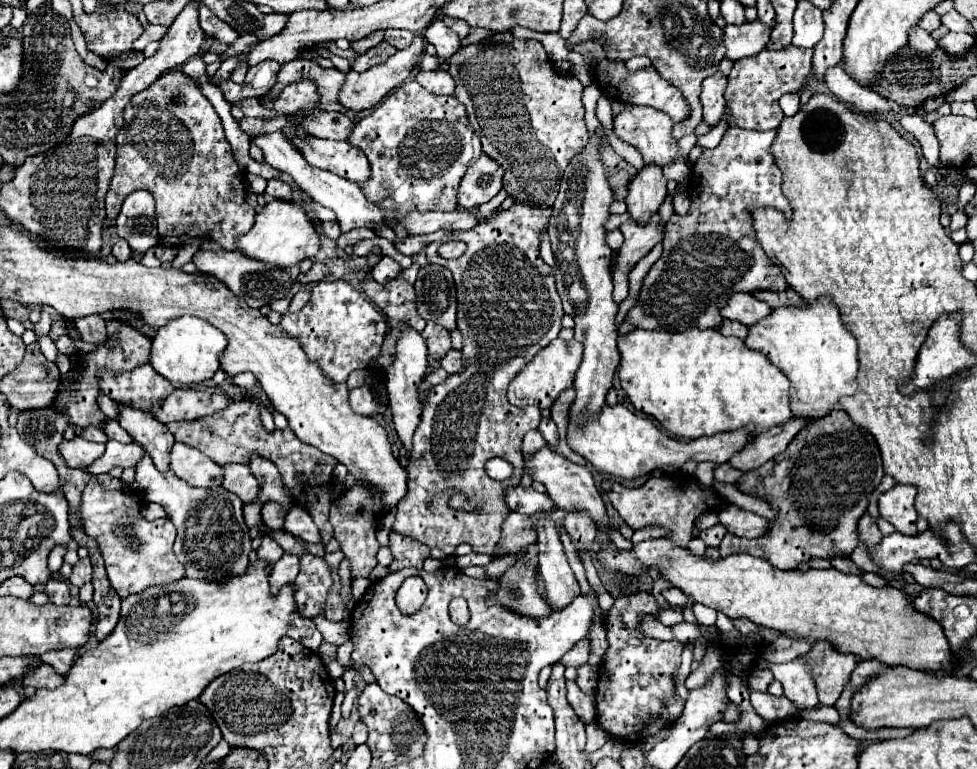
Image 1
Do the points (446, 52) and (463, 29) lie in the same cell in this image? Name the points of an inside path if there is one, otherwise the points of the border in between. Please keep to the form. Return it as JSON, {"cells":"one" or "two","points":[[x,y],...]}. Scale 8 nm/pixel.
{"cells":"two","points":[[440,17],[442,21],[449,28],[451,28],[451,30],[453,30],[453,32],[457,34],[457,36],[461,39]]}

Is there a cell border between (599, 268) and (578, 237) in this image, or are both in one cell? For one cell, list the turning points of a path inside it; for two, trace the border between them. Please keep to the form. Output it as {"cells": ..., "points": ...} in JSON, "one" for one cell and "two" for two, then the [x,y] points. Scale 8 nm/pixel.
{"cells":"one","points":[[582,259]]}

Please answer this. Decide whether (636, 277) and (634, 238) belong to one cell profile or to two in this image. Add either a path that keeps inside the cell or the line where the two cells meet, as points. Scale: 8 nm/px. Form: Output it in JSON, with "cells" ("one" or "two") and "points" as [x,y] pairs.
{"cells":"two","points":[[618,305],[628,296],[629,273],[641,259],[653,250],[656,244],[662,242]]}

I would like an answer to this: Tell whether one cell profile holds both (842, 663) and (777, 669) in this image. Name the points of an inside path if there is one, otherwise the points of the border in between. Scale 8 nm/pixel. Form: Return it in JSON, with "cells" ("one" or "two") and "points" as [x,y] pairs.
{"cells":"two","points":[[806,655],[806,659],[809,660],[810,673],[811,676],[814,678],[815,688],[817,689],[818,704]]}

